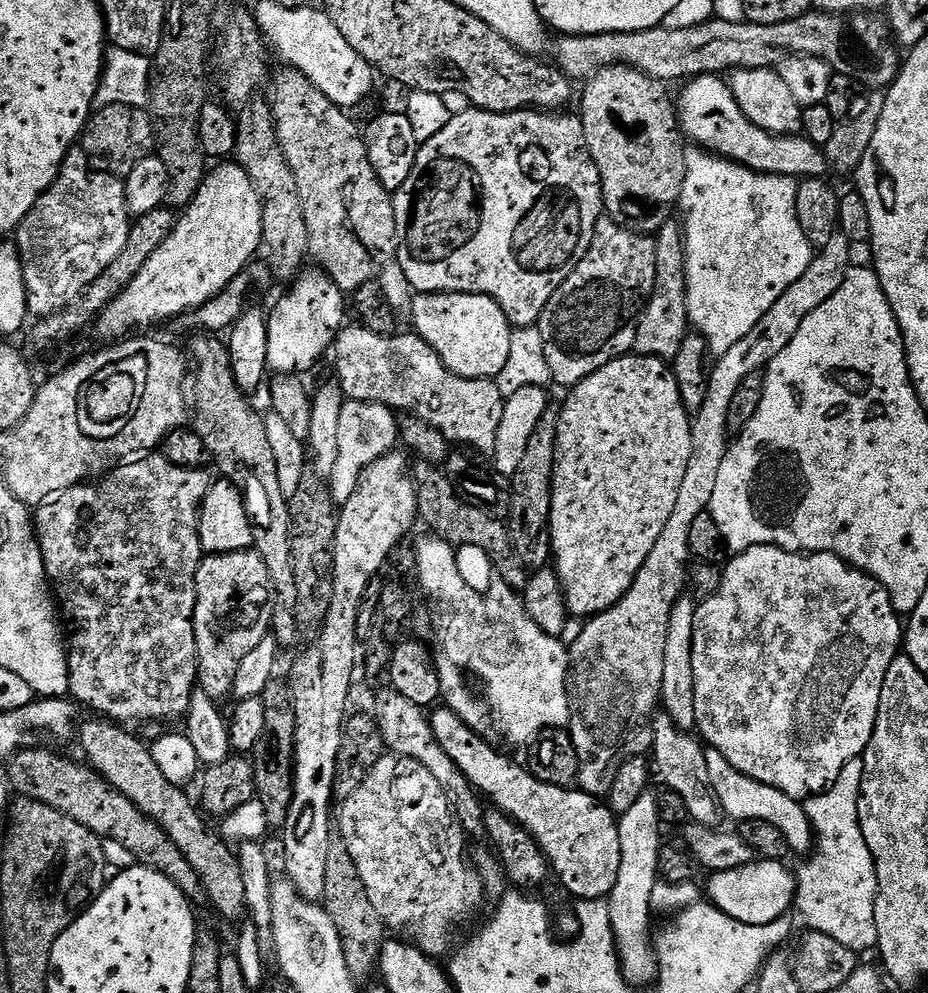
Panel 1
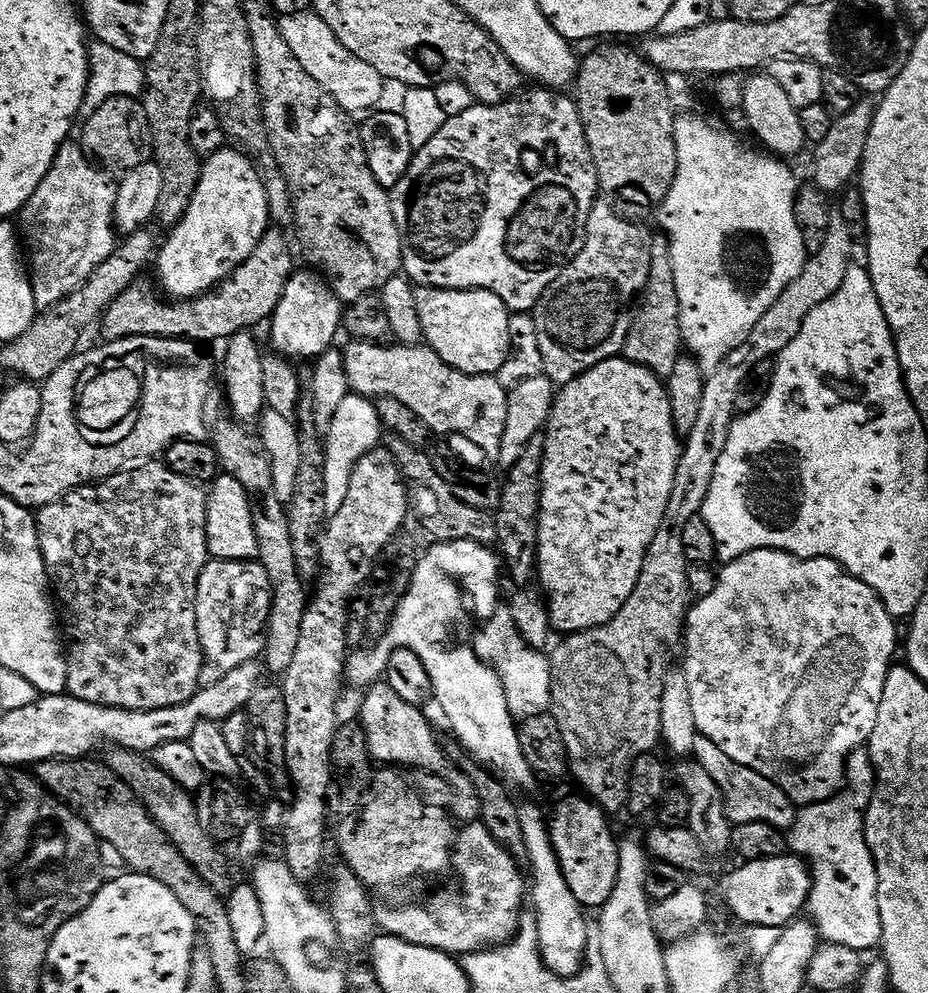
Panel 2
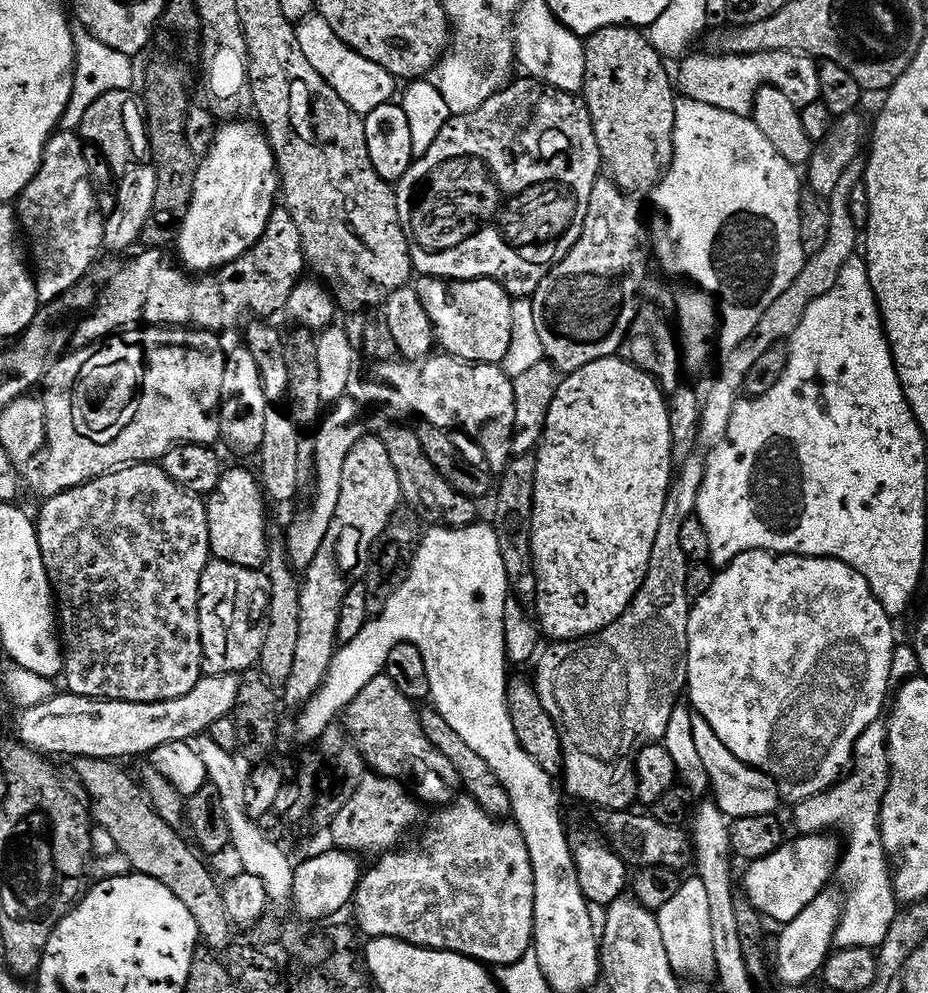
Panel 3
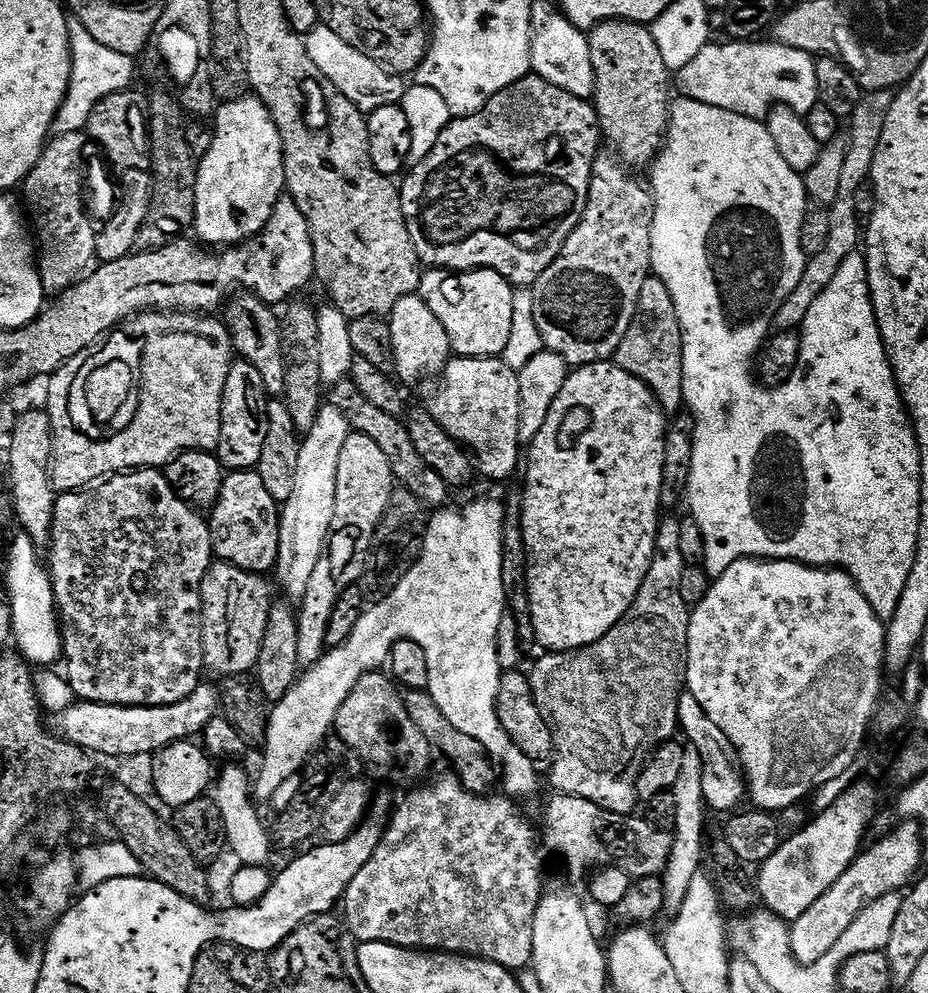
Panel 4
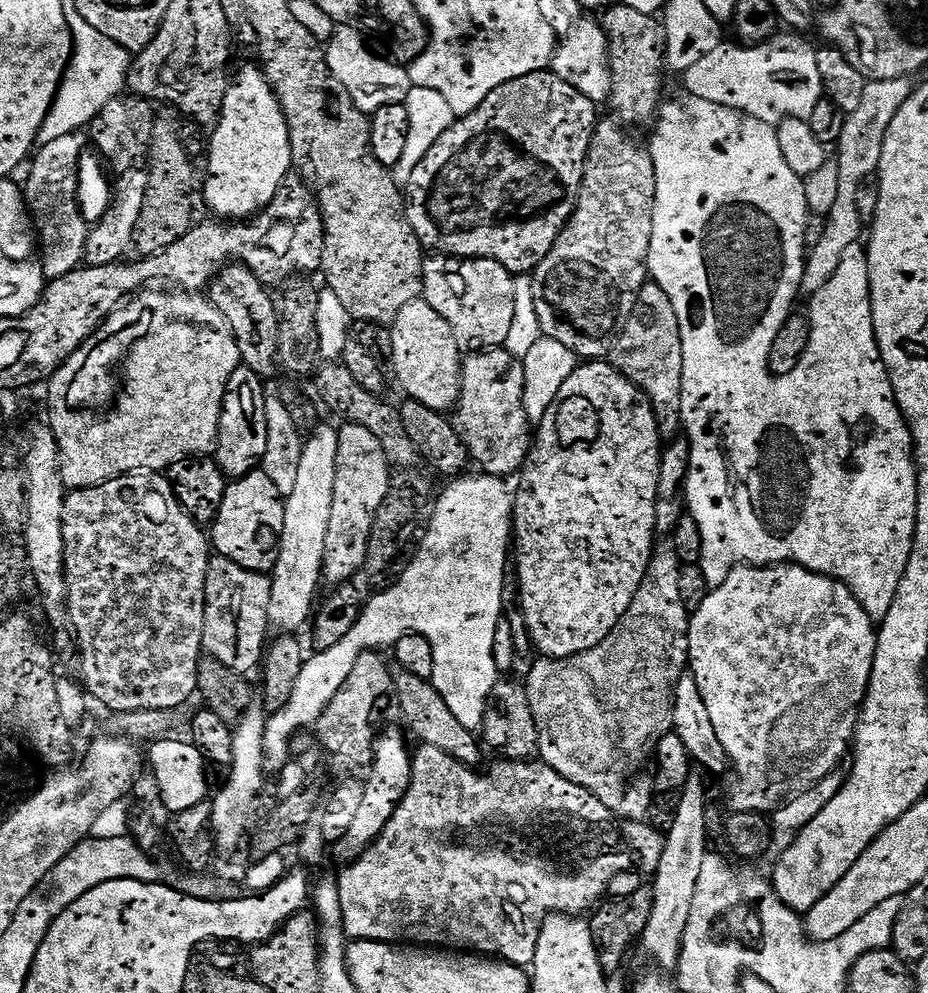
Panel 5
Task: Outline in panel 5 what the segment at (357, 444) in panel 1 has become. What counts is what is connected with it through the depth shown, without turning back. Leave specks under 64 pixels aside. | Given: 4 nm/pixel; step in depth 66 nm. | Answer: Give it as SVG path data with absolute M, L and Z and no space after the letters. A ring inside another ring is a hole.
M328 424L318 428L304 441L294 491L284 500L280 553L276 569L270 573L272 601L268 623L273 629L280 628L276 630L284 634L299 633L299 628L313 619L312 603L324 575L326 530L330 530L330 506L334 506L334 478L338 466L338 431Z

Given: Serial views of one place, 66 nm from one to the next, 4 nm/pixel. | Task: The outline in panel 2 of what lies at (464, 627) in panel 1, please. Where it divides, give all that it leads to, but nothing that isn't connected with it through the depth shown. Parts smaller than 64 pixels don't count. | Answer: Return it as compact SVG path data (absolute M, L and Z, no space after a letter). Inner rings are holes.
M500 610L487 621L488 624L470 641L470 647L477 658L484 660L500 675L506 690L508 709L513 717L531 718L543 716L552 705L552 662L539 648L532 648L520 636L519 628L512 620L511 611Z

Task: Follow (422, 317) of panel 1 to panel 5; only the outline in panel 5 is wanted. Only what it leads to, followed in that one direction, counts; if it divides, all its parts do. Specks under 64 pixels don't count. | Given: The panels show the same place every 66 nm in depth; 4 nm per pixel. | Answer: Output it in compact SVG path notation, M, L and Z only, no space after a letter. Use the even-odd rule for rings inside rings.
M433 255L424 261L424 291L422 299L429 303L450 324L450 328L454 332L454 338L460 347L461 353L475 354L485 350L491 350L504 345L506 342L506 334L510 334L510 322L514 322L514 286L516 285L513 273L506 270L506 266L502 266L493 260L473 260L471 258L457 258L454 256Z

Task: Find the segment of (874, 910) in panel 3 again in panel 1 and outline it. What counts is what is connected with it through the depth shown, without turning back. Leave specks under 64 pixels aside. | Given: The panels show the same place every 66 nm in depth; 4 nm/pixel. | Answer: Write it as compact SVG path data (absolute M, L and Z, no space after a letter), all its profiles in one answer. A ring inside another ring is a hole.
M863 759L846 762L832 788L803 801L814 833L814 851L812 861L798 872L798 908L800 904L800 916L809 924L807 927L834 938L834 942L842 942L842 946L857 954L875 949L878 942L878 926L874 926L876 863L866 838L862 838L858 818L863 773Z

